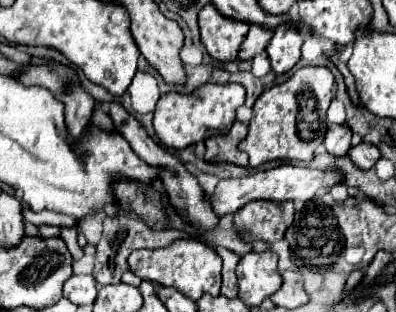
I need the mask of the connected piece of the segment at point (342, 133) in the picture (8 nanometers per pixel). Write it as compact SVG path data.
M330 124L324 136L324 146L334 156L346 156L350 150L350 138L352 132L348 130L346 124Z

